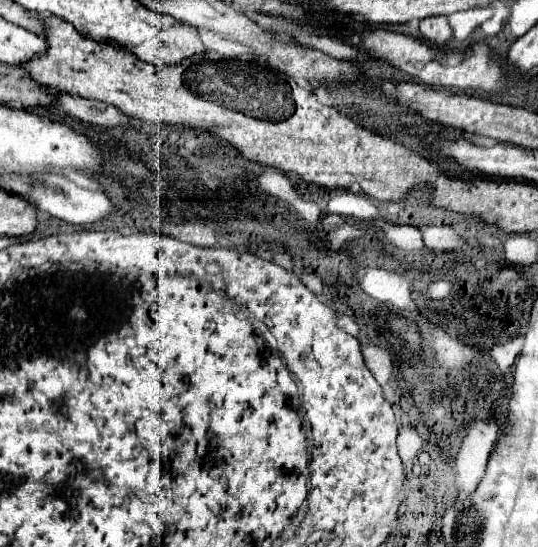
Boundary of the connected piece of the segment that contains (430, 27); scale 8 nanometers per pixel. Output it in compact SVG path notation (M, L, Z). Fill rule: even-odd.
M423 19L419 23L421 27L421 35L425 39L429 39L435 47L449 47L449 39L453 35L451 27L449 27L449 21L447 19Z

